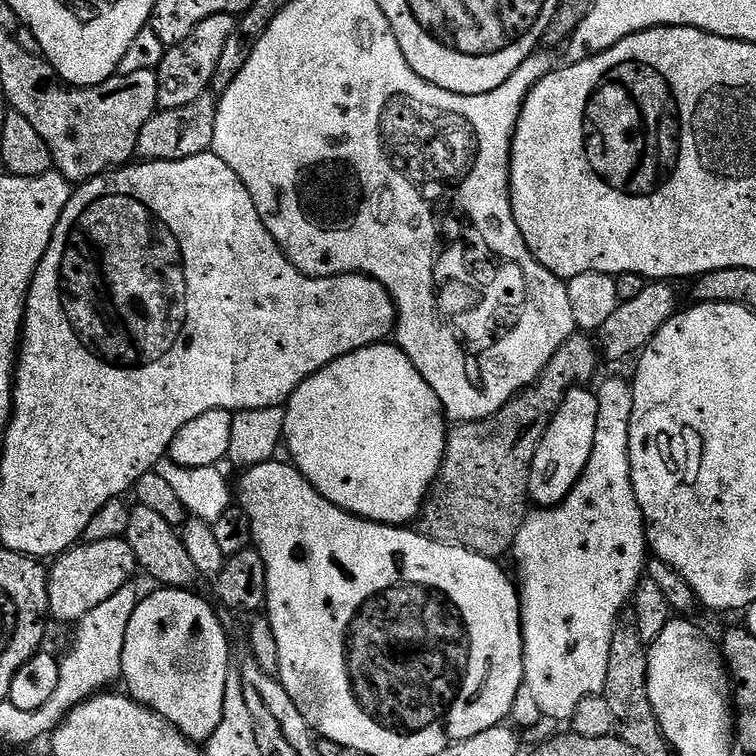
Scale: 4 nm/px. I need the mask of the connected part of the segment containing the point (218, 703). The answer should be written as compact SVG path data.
M163 586L157 587L155 590L157 592L152 592L149 596L145 595L141 599L140 605L136 607L130 618L130 626L126 626L126 646L122 650L122 680L123 683L128 683L127 695L140 704L146 705L147 708L151 708L162 718L166 718L166 722L175 726L187 740L207 742L214 734L214 730L218 730L218 722L222 722L222 706L226 698L226 678L230 671L230 665L228 665L228 636L224 633L224 624L216 617L215 610L202 597L195 596L195 591Z

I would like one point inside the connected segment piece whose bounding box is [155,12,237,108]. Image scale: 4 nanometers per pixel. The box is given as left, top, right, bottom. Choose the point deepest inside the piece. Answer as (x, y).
(187, 68)

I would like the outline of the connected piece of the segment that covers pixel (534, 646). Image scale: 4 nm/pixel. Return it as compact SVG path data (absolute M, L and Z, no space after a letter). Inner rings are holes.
M608 378L596 388L598 398L598 423L594 430L594 450L590 450L590 462L586 462L586 470L578 478L574 490L562 503L554 508L540 508L529 511L524 517L524 525L518 530L518 538L512 545L511 555L516 556L516 564L520 567L518 575L518 591L520 593L520 618L524 626L524 682L530 687L543 719L571 721L574 710L578 710L578 702L582 698L590 698L603 693L606 686L606 670L610 666L610 642L621 619L620 611L629 607L637 586L646 572L646 557L649 555L648 538L644 526L644 515L638 506L638 498L634 494L632 475L630 474L630 418L633 417L633 390L631 383L625 378Z

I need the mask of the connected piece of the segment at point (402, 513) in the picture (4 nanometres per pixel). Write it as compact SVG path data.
M392 342L371 344L362 350L354 350L342 358L330 362L322 370L318 370L313 376L300 383L298 390L294 390L294 394L288 399L284 408L283 443L290 446L292 464L295 468L308 479L310 486L314 486L314 490L318 490L318 494L322 494L322 498L334 502L334 506L338 506L350 514L361 516L363 520L373 520L376 524L408 526L419 517L424 502L428 499L429 492L433 491L436 478L440 475L444 451L448 445L449 431L444 407L440 404L438 394L434 394L434 390L430 390L430 382L426 382L426 378L422 378L422 374L418 374L418 366L414 366L414 362L410 362L410 358L406 358L404 351Z

